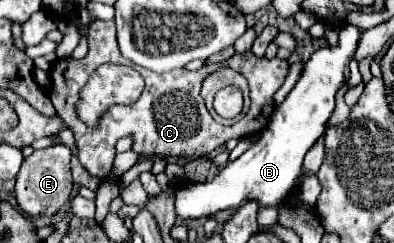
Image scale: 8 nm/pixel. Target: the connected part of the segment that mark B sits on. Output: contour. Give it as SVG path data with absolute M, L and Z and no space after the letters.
M344 25L340 29L338 45L322 47L312 53L304 63L302 75L288 97L274 109L270 123L262 131L260 141L256 141L244 155L222 167L222 171L204 183L186 183L176 193L176 217L198 219L210 217L224 209L236 209L246 199L258 199L263 206L279 207L290 191L294 189L298 177L302 175L302 159L306 151L324 133L324 125L334 111L334 95L350 77L350 61L354 59L354 49L360 41L362 29L356 25Z

